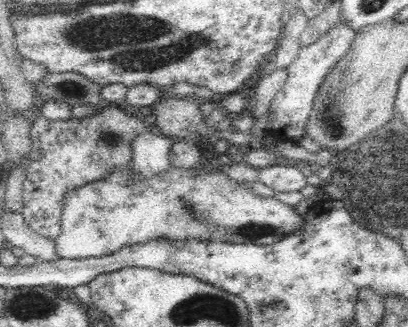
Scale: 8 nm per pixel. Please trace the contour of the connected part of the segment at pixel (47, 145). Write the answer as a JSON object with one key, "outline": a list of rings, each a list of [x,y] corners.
{"outline":[[[108,105],[86,118],[69,120],[47,120],[41,115],[32,115],[32,151],[23,182],[22,205],[23,218],[33,232],[47,239],[56,240],[61,235],[61,219],[63,219],[62,203],[66,191],[80,188],[82,185],[105,177],[113,168],[131,164],[132,141],[140,133],[150,132],[147,125],[135,116],[127,114],[122,105]]]}

